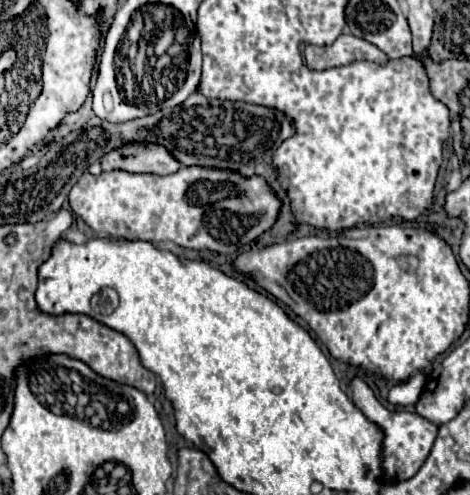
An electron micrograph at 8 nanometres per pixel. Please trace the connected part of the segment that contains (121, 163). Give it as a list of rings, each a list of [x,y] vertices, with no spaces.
[[[129,142],[115,148],[101,158],[103,170],[129,170],[149,174],[173,174],[181,168],[181,162],[161,144],[151,142]]]

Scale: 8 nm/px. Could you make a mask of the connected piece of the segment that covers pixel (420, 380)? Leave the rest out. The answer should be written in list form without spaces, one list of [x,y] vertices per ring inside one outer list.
[[[417,372],[415,376],[411,376],[407,382],[403,384],[395,384],[389,392],[389,402],[391,404],[401,404],[401,406],[411,406],[419,400],[421,396],[421,390],[426,385],[426,375]]]

